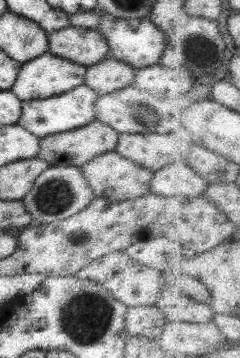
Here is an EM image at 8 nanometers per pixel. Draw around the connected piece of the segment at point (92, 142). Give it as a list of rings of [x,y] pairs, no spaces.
[[[93,120],[77,129],[39,138],[36,157],[49,166],[81,166],[92,157],[113,152],[118,133]]]

